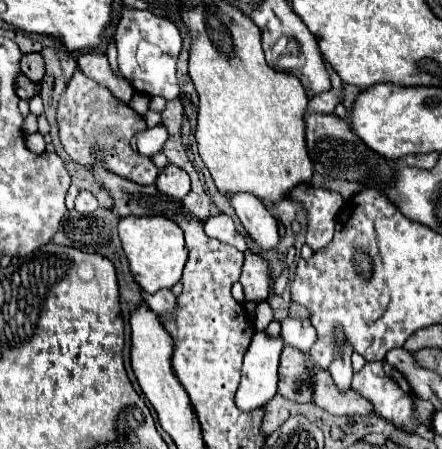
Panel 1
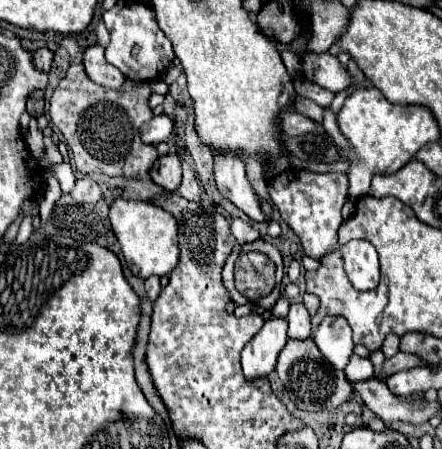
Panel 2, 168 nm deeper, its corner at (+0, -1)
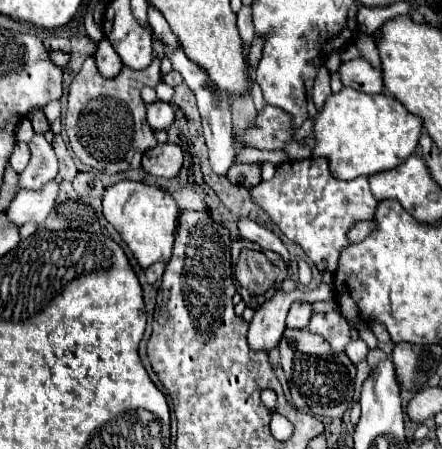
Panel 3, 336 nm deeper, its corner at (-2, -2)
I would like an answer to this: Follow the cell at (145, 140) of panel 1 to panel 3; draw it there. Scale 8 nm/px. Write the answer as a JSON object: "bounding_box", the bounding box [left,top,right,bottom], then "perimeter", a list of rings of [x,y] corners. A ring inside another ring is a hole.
{"bounding_box":[148,101,174,131],"perimeter":[[[156,101],[152,105],[148,105],[148,125],[152,127],[152,131],[162,131],[162,129],[170,129],[174,123],[174,111],[170,103],[164,101]]]}

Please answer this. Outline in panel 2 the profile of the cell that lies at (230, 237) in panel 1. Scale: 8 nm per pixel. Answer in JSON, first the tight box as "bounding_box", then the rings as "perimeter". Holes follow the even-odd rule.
{"bounding_box":[230,218,260,244],"perimeter":[[[232,218],[232,226],[230,228],[232,228],[232,234],[234,234],[238,244],[260,240],[260,232],[256,228],[252,228],[248,222],[240,220],[240,218]]]}

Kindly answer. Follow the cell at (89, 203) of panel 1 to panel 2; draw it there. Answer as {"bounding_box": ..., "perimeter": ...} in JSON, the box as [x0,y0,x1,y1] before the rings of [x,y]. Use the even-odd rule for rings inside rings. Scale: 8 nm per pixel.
{"bounding_box":[70,178,102,202],"perimeter":[[[80,178],[80,180],[76,180],[76,186],[72,188],[70,194],[78,202],[98,202],[102,198],[100,186],[92,178]]]}

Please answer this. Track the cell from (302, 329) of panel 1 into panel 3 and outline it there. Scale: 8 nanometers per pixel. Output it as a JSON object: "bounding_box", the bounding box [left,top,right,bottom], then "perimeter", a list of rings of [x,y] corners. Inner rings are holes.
{"bounding_box":[286,303,312,329],"perimeter":[[[294,303],[294,305],[290,307],[286,325],[288,325],[290,329],[306,329],[308,323],[310,323],[310,317],[312,317],[312,307],[310,307],[310,303]]]}

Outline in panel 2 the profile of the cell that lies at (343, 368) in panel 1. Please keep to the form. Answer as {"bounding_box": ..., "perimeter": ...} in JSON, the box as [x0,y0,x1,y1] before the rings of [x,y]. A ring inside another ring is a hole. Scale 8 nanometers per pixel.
{"bounding_box":[312,316,352,370],"perimeter":[[[326,316],[312,332],[312,340],[318,350],[338,370],[344,370],[352,356],[352,330],[342,316]]]}

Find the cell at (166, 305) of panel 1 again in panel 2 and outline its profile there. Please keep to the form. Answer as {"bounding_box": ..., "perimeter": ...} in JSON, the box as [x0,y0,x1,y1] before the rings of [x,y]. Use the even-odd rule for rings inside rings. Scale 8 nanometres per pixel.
{"bounding_box":[144,276,160,302],"perimeter":[[[150,276],[150,278],[146,278],[144,280],[144,284],[146,284],[146,294],[148,294],[148,298],[154,302],[156,298],[158,298],[158,294],[160,294],[160,278],[158,276]]]}

